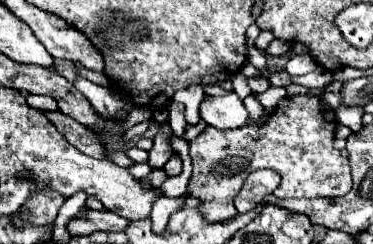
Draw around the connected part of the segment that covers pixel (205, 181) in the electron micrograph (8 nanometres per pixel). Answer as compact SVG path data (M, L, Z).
M285 96L285 98L281 98L273 116L269 118L269 122L265 126L243 126L243 128L233 128L233 130L217 130L213 126L207 126L205 138L197 138L193 142L193 148L197 144L197 146L205 146L205 150L201 152L203 158L197 156L197 152L193 152L195 172L187 184L187 192L189 192L189 196L199 200L197 210L209 224L227 224L235 216L239 216L233 200L239 194L243 180L259 168L273 168L281 174L283 180L274 191L277 198L319 198L319 196L335 198L335 196L343 196L353 186L353 180L351 180L351 172L349 172L349 160L343 158L339 154L339 150L333 148L335 126L337 126L335 110L327 108L327 104L323 104L323 100L319 100L317 96Z

